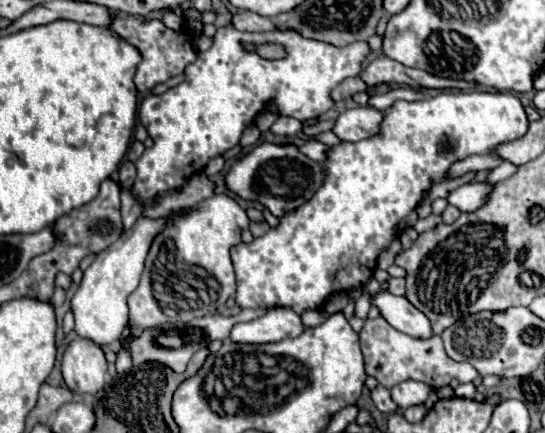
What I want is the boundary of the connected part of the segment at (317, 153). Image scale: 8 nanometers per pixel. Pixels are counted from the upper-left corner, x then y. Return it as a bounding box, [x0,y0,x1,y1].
[300,140,328,162]

